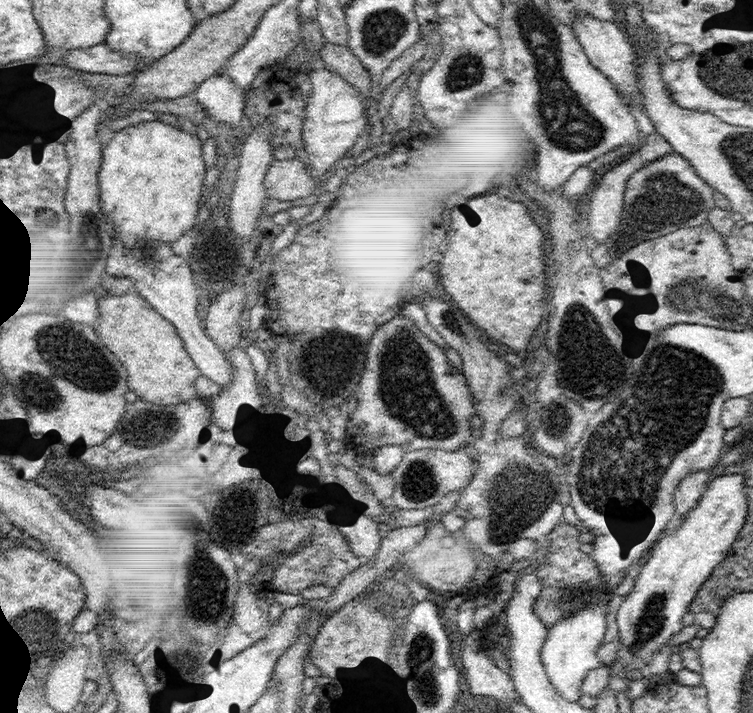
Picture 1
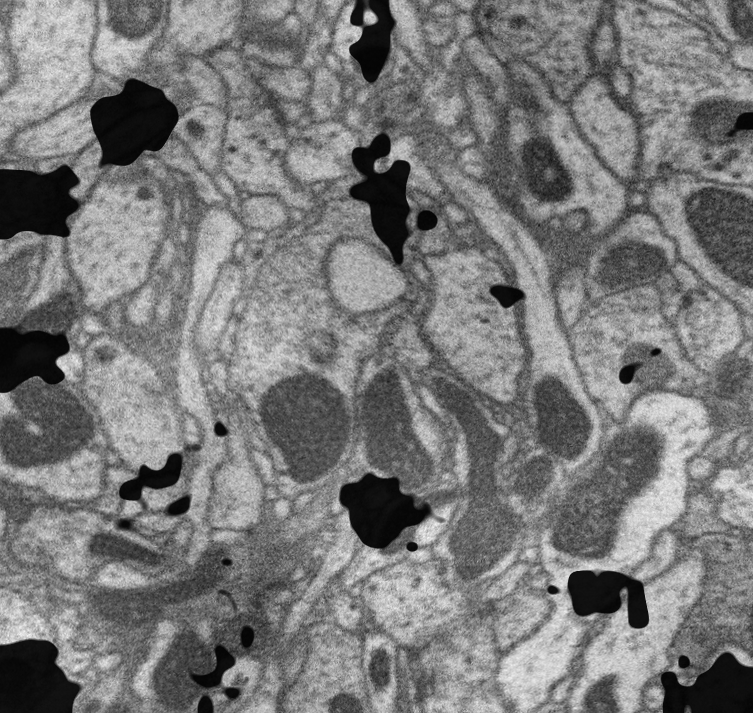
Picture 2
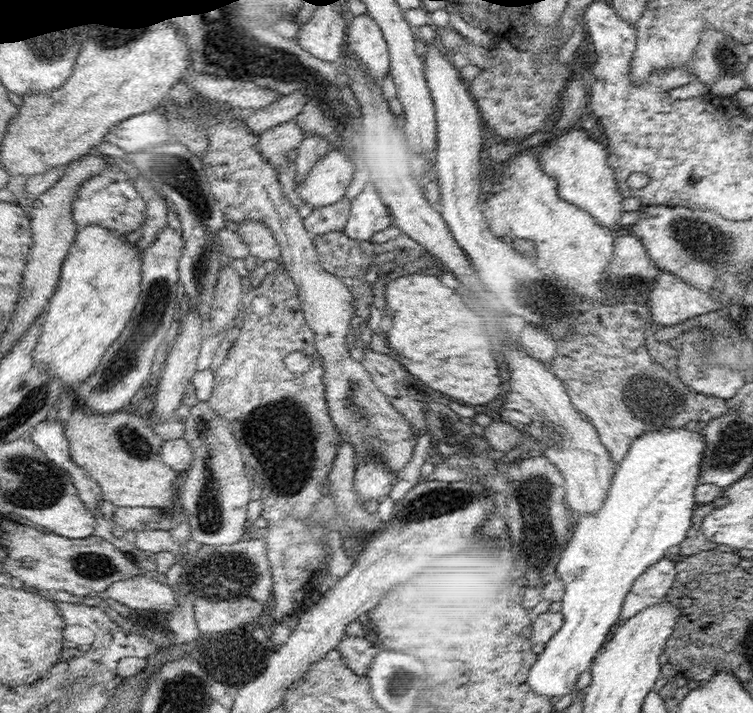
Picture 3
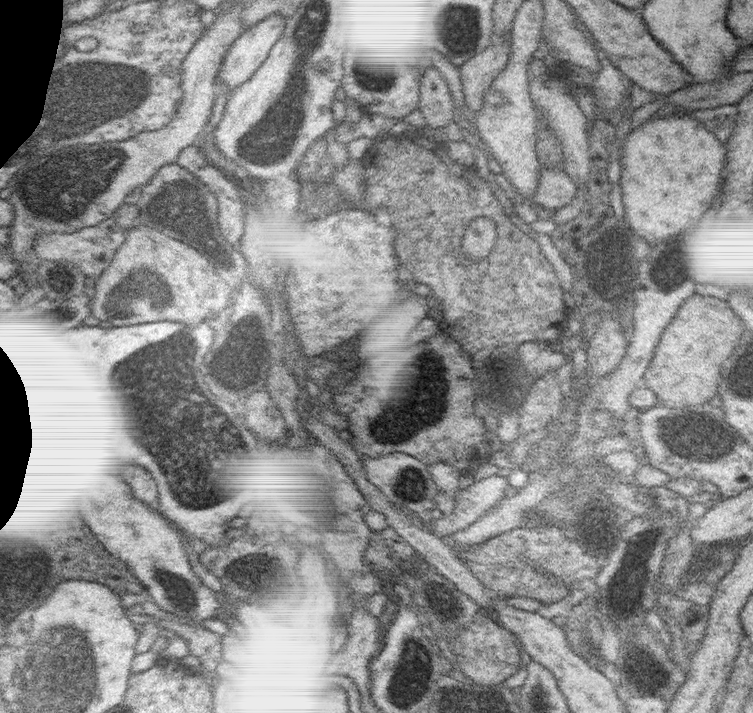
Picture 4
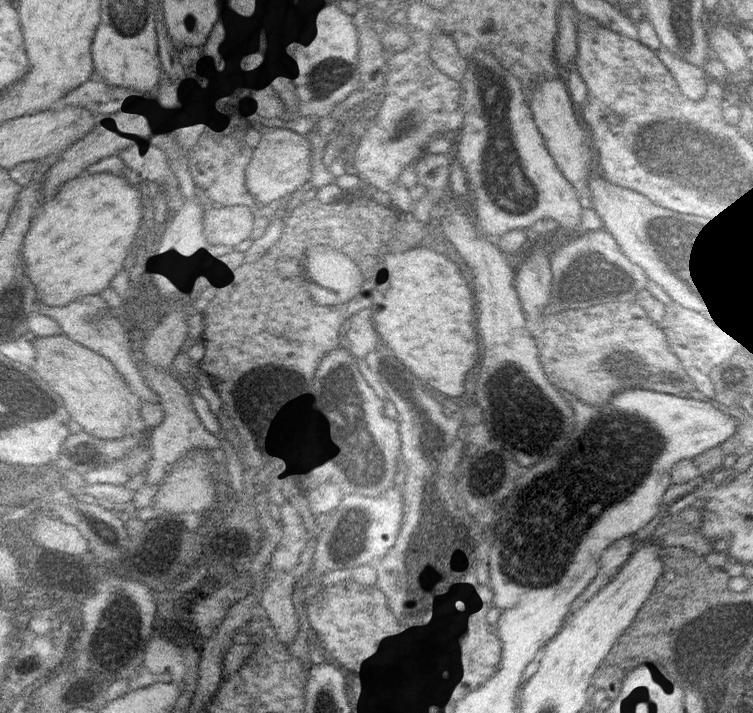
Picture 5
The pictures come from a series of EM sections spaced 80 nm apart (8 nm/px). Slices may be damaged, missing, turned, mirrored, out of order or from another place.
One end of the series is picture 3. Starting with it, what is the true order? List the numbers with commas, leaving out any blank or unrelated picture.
3, 2, 5, 1, 4

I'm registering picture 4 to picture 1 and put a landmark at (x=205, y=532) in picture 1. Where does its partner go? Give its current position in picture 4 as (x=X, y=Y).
(x=633, y=542)

